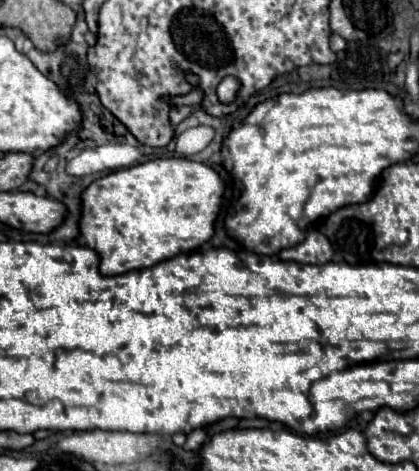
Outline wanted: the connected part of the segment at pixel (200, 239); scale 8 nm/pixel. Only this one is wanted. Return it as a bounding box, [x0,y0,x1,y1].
[76,158,226,276]

